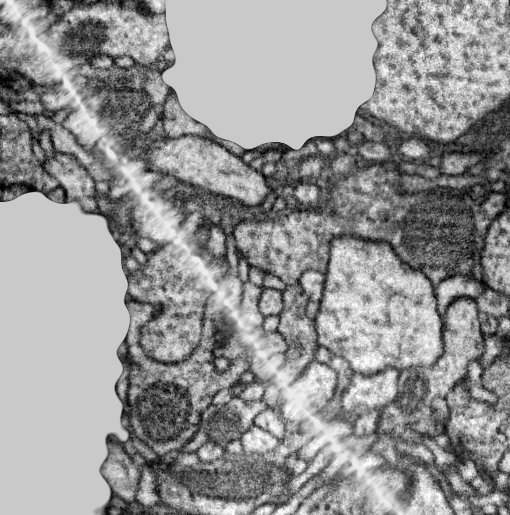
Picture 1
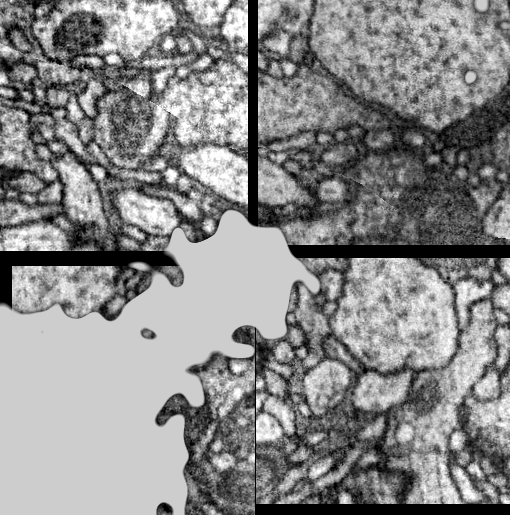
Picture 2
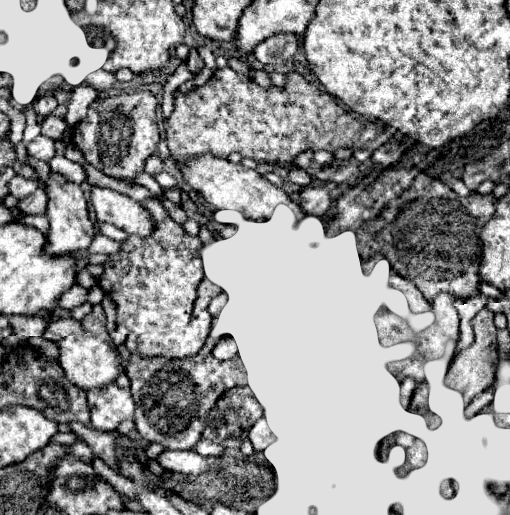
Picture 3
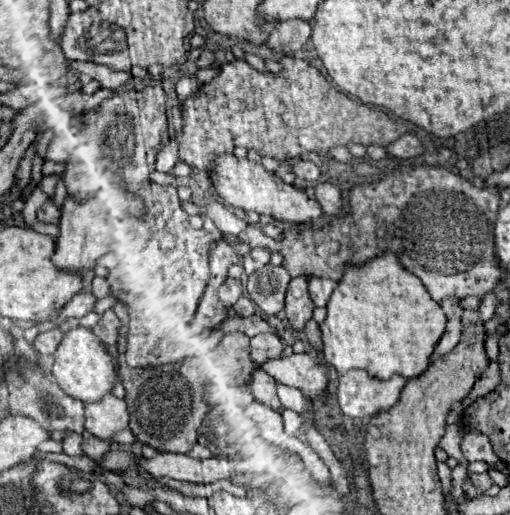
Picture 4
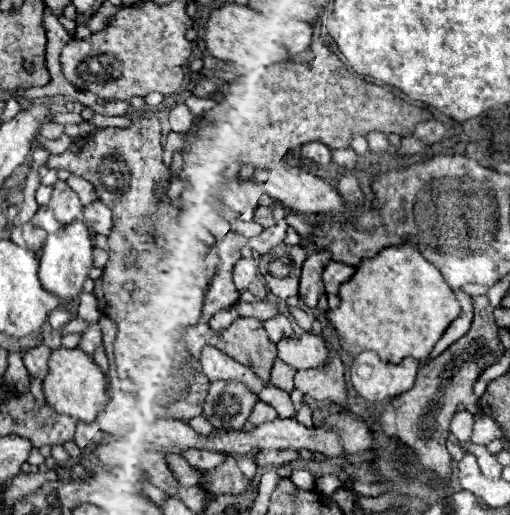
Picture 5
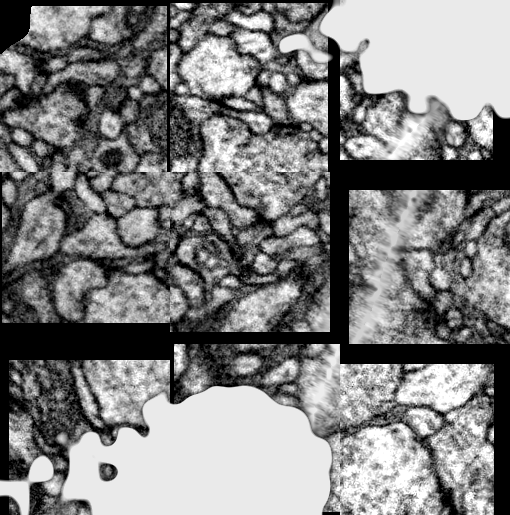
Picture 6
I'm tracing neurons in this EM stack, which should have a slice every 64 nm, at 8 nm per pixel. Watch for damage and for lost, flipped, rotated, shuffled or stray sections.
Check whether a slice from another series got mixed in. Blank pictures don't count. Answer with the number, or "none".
none

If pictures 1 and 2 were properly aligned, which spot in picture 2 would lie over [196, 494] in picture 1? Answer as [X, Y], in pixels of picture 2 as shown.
[214, 500]

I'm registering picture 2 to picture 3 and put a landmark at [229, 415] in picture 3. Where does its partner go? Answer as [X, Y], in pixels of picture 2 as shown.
[240, 427]

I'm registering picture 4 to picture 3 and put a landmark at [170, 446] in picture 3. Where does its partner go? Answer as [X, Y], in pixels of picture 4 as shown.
[163, 453]

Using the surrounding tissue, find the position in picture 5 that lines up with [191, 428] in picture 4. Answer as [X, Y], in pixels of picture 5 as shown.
[195, 401]

